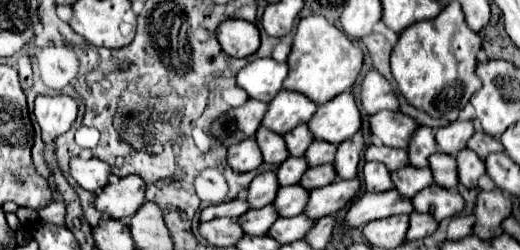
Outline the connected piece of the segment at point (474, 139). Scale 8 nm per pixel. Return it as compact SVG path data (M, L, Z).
M481 128L475 130L475 134L467 142L467 148L471 148L481 160L485 160L487 154L491 152L503 152L503 146L499 144L499 140L495 140L493 136L487 136Z

